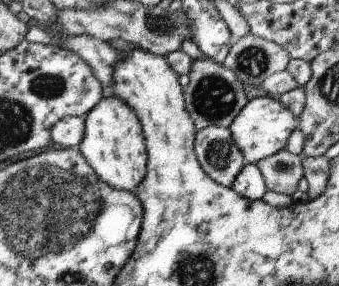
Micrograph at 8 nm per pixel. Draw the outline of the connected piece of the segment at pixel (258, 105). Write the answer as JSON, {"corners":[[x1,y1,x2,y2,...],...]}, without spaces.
{"corners":[[267,95,248,101,232,121,229,129,230,134,233,134,233,141,237,143,238,150,242,151,247,165,257,164,258,161,284,149,289,142,290,134,293,134,298,125,298,119,294,118,294,114,288,108,282,106,279,99,273,99]]}

